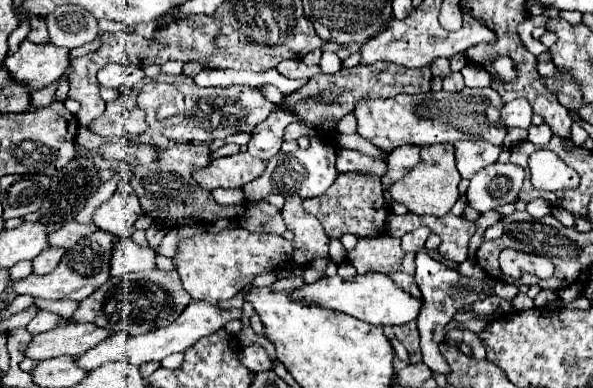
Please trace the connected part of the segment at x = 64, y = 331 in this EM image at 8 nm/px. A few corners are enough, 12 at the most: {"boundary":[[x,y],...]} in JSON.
{"boundary":[[72,323],[34,335],[26,357],[34,361],[80,355],[114,331]]}

